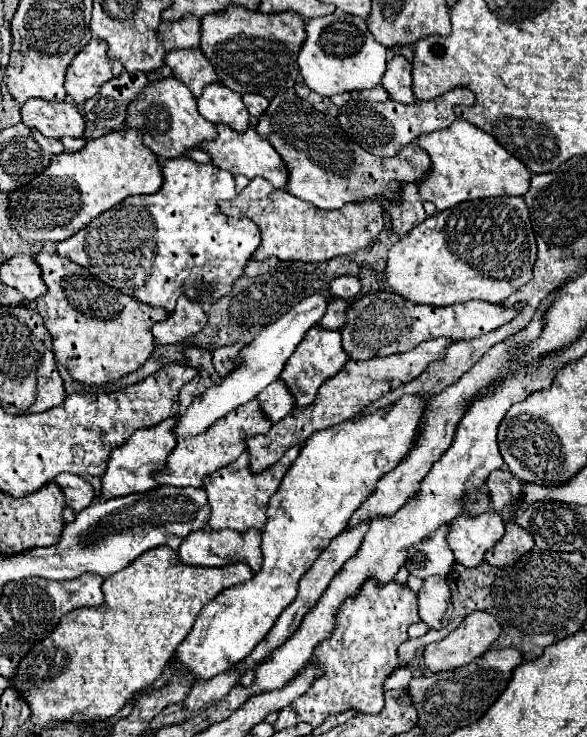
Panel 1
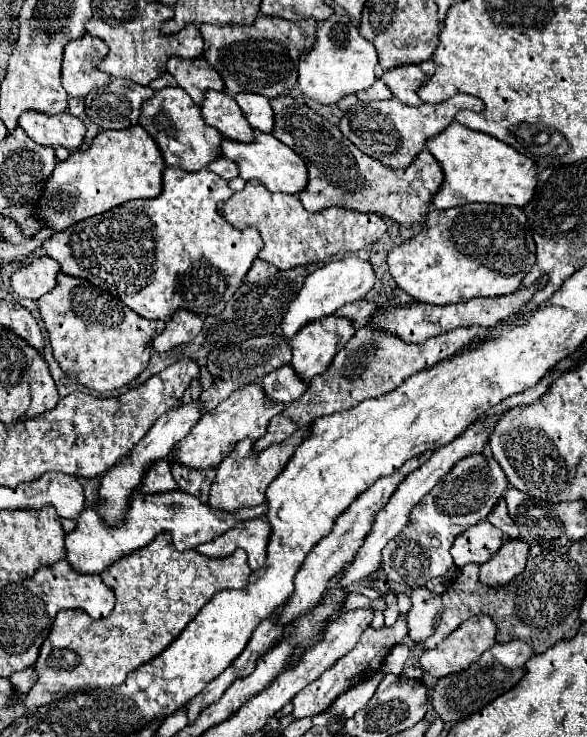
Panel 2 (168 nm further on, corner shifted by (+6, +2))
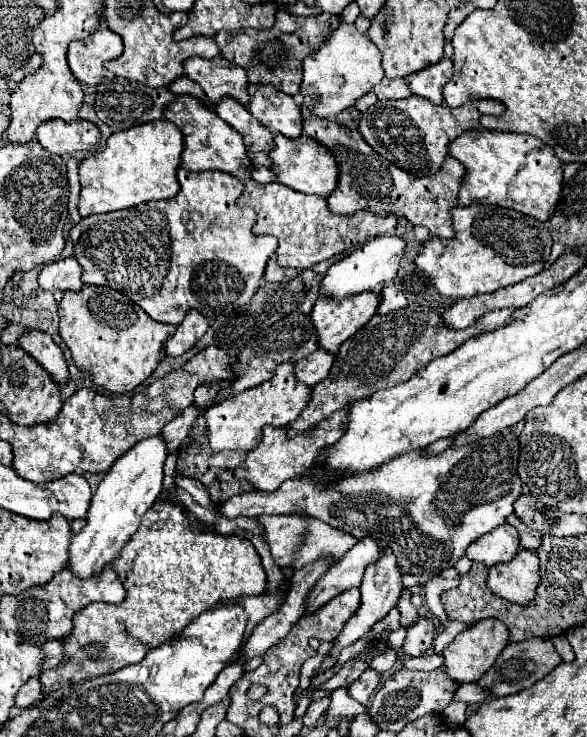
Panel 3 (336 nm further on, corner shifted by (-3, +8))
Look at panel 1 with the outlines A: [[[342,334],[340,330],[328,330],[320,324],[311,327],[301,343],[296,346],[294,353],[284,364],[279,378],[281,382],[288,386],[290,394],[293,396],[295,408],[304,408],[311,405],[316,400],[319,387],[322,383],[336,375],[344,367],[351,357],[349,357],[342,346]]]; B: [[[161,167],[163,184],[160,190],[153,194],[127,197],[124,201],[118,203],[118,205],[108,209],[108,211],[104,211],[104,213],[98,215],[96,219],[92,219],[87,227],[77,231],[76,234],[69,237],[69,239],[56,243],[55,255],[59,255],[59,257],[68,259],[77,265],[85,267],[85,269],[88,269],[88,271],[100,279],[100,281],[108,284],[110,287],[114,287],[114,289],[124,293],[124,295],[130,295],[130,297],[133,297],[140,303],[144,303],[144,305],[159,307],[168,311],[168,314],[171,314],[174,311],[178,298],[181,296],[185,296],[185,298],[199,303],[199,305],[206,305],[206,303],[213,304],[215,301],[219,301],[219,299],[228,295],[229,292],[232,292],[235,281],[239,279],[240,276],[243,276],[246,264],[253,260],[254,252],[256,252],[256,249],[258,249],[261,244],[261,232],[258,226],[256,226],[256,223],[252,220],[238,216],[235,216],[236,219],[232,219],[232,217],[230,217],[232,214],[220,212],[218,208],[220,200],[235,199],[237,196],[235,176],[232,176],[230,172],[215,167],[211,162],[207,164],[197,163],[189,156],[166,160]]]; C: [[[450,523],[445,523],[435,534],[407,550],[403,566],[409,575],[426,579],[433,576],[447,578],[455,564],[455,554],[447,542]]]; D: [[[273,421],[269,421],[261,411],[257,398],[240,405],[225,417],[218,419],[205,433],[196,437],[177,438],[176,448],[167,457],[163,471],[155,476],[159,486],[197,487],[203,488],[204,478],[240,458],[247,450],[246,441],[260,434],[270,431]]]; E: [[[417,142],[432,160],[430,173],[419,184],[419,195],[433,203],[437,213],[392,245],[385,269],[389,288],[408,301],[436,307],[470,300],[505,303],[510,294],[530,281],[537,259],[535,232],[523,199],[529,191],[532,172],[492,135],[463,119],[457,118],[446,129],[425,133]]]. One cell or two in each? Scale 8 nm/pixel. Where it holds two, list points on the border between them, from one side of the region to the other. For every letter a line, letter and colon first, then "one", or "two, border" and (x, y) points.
A: one
B: one
C: one
D: one
E: two, border (522, 197), (506, 195), (477, 198), (459, 202), (437, 212)

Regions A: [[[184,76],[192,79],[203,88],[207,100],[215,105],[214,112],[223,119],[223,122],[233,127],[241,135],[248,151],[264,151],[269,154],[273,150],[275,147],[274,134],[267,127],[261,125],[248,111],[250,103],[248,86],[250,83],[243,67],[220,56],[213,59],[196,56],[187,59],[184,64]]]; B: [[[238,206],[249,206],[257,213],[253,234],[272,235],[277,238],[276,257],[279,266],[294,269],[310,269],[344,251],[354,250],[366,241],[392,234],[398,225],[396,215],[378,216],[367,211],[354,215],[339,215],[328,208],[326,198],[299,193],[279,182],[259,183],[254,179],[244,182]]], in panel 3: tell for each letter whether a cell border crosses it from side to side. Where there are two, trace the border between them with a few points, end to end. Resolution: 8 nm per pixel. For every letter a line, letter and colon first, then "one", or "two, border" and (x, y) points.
A: two, border (215, 106), (224, 97), (231, 97), (247, 108)
B: one

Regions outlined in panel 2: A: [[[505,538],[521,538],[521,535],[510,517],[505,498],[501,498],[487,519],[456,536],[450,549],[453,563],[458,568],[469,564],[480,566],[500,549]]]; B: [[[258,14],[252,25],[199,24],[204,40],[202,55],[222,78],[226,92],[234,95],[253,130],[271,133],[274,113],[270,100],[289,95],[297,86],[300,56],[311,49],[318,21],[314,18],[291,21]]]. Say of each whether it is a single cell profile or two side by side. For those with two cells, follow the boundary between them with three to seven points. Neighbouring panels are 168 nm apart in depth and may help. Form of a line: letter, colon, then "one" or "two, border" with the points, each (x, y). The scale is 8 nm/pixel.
A: two, border (487, 520), (497, 526), (505, 537)
B: two, border (234, 95), (237, 92), (243, 91), (255, 92), (262, 94), (269, 100)

